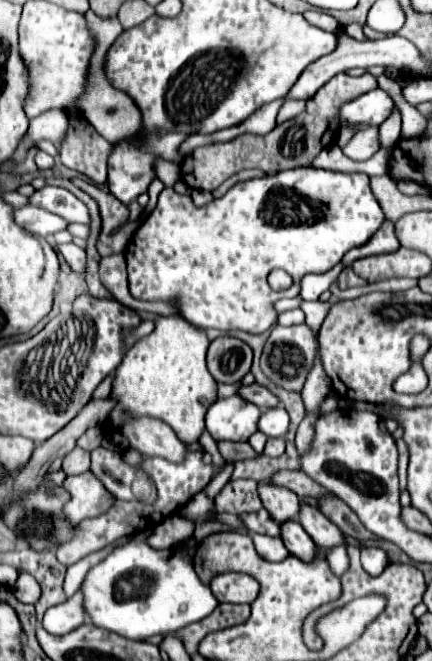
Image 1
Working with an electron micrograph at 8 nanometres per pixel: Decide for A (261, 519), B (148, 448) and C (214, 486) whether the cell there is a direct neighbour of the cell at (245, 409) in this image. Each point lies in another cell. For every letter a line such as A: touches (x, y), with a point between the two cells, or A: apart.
A: apart
B: apart
C: apart

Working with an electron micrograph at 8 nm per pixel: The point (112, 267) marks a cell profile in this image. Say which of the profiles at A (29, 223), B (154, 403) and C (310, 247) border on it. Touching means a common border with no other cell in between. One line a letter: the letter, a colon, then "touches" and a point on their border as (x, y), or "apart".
A: apart
B: touches (171, 314)
C: touches (141, 299)

